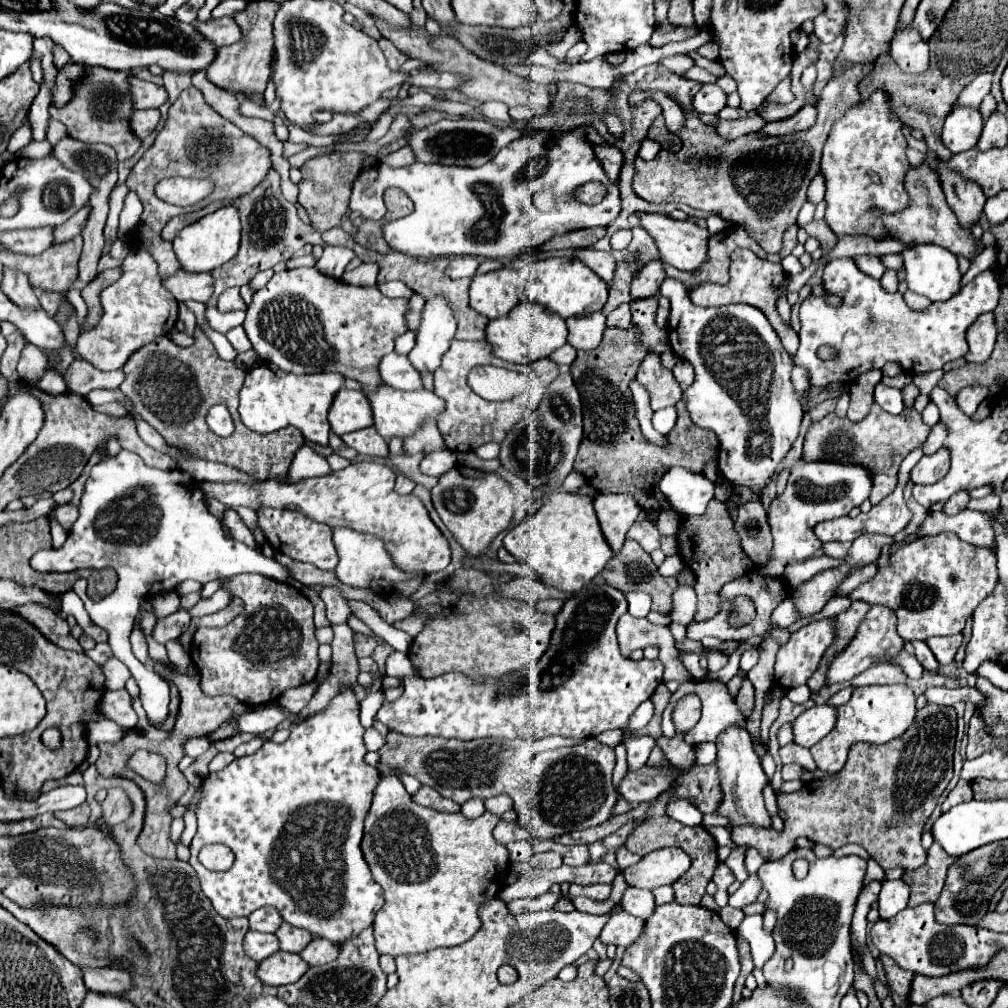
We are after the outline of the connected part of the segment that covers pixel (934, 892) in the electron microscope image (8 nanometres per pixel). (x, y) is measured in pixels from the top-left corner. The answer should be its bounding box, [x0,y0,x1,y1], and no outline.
[902,844,956,906]

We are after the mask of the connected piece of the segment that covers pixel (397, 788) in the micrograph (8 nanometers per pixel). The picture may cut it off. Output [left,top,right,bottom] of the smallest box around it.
[362,774,508,956]

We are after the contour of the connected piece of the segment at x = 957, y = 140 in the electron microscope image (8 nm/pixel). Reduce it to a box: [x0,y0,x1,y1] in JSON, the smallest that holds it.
[942,108,982,154]

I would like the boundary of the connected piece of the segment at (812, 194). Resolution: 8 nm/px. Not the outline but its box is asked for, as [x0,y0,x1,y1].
[808,172,826,204]

